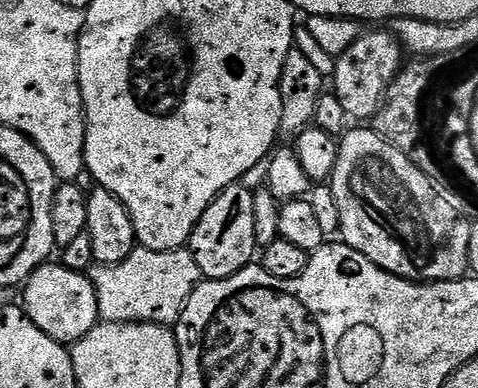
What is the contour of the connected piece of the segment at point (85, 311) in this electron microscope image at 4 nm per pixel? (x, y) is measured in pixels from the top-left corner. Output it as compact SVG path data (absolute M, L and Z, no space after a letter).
M45 262L28 275L28 279L22 285L24 312L50 338L54 338L60 344L71 346L80 340L100 320L98 310L98 294L92 285L91 275L83 272L75 272L66 267L63 262Z

